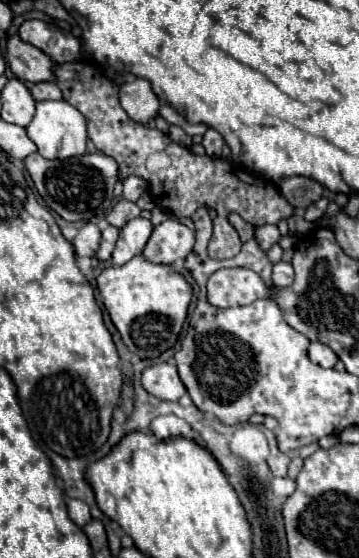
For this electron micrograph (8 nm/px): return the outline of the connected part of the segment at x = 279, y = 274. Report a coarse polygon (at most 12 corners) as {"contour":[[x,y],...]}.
{"contour":[[279,261],[273,265],[275,287],[289,287],[293,283],[291,263]]}

